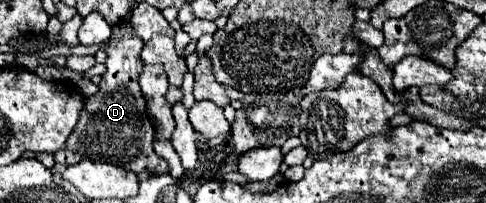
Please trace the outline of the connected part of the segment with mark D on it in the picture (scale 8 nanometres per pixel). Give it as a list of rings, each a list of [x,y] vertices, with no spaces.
[[[125,23],[109,39],[105,53],[107,71],[101,77],[99,91],[85,101],[85,107],[79,115],[79,123],[67,141],[67,149],[55,153],[57,167],[69,167],[81,159],[105,161],[119,165],[121,169],[143,173],[153,171],[155,175],[169,173],[169,163],[153,151],[153,125],[145,113],[145,99],[139,89],[139,75],[143,71],[141,53],[143,41],[131,33],[131,25]]]

